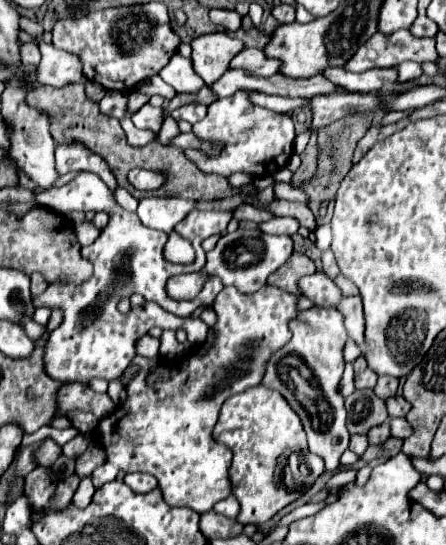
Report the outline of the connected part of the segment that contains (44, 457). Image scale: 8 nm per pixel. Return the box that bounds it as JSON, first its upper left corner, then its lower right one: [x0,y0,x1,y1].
[35,439,61,469]

